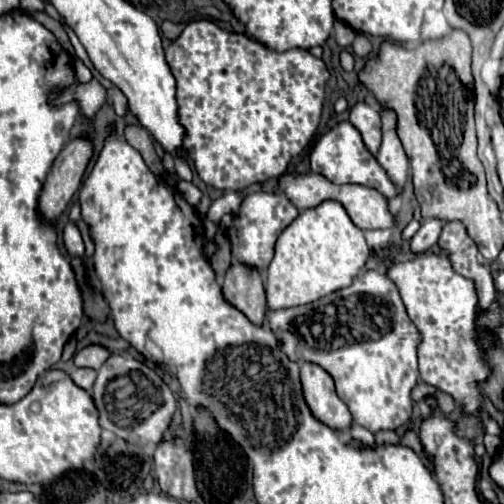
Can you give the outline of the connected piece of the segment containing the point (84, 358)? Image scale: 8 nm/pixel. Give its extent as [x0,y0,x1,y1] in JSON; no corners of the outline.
[75,346,109,370]

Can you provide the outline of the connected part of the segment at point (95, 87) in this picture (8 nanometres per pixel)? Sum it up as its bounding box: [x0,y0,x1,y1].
[53,80,105,118]

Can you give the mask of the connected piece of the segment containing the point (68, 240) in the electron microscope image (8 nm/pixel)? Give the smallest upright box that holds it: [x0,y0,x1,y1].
[63,222,85,256]

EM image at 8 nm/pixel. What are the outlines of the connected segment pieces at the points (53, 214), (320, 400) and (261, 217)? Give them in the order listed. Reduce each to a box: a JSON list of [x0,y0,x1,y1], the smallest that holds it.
[[39,136,93,220],[301,362,351,430],[227,192,299,268]]

